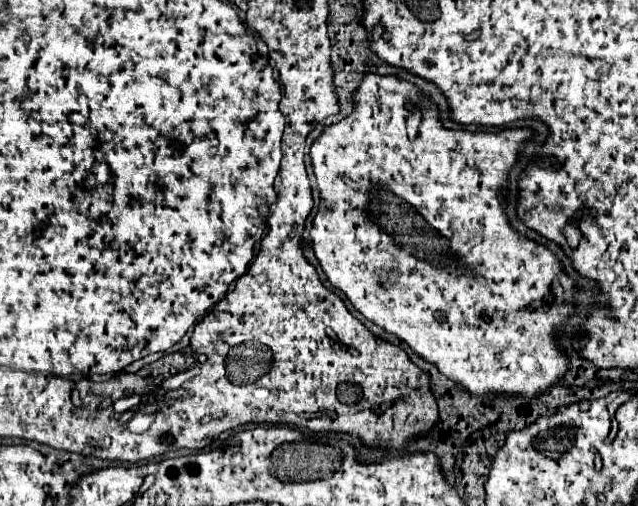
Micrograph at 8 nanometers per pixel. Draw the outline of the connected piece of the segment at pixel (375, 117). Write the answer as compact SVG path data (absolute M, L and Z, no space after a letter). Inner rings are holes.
M367 73L363 77L361 87L355 91L353 99L355 99L353 113L349 117L345 117L343 121L339 121L337 125L325 127L325 131L311 145L313 169L315 169L317 185L321 191L321 203L319 203L319 211L313 219L311 241L313 241L313 251L315 251L319 263L325 271L329 283L333 287L341 289L347 295L347 299L351 301L351 305L365 319L383 327L387 333L397 335L415 353L419 353L423 359L431 361L443 375L461 383L469 393L475 393L481 397L485 397L485 395L493 397L495 393L509 393L509 395L519 393L519 395L525 395L527 399L533 399L537 391L547 389L549 385L553 385L555 381L559 381L567 373L569 359L565 357L563 351L559 351L555 337L557 337L557 329L561 327L561 323L573 311L573 305L567 299L571 299L575 295L573 281L563 273L557 257L547 247L537 245L535 241L529 241L529 239L521 237L517 231L513 231L511 225L507 223L507 217L505 217L507 171L515 165L519 151L523 149L525 141L533 133L529 129L505 129L501 133L467 133L461 129L457 129L457 131L443 129L443 125L437 119L437 107L429 105L429 109L423 111L423 121L419 125L417 140L411 141L407 137L407 131L405 131L405 117L409 115L409 111L413 107L411 105L411 83L401 81L399 77L381 77L381 75ZM555 279L557 279L557 285L555 285L557 289L555 289L555 303L553 303L551 285L555 283Z

